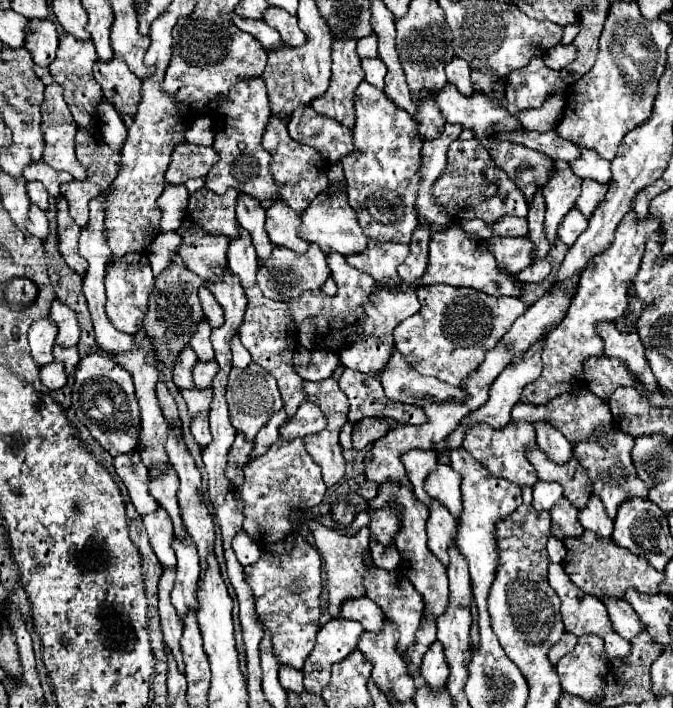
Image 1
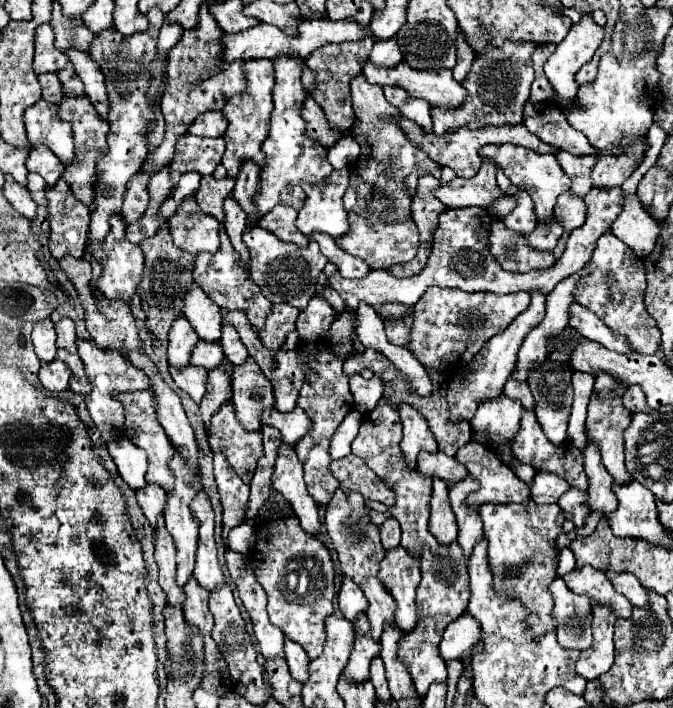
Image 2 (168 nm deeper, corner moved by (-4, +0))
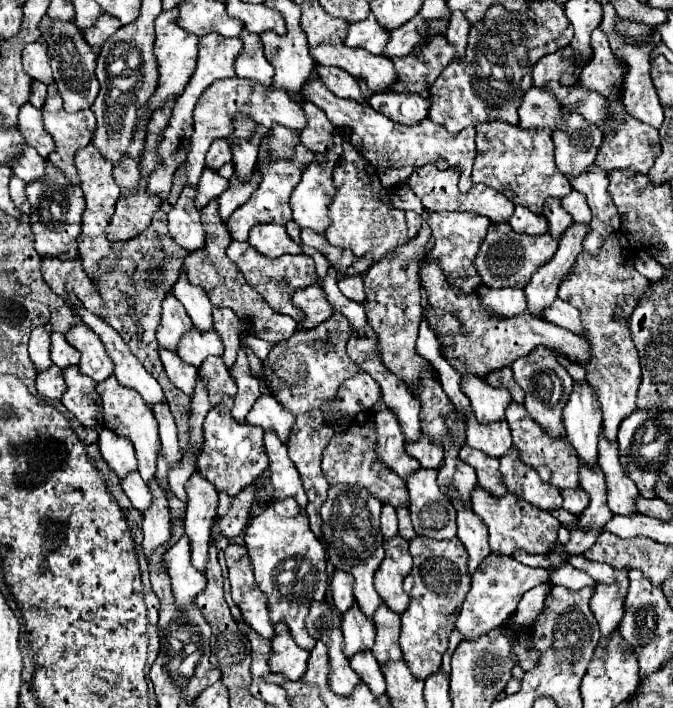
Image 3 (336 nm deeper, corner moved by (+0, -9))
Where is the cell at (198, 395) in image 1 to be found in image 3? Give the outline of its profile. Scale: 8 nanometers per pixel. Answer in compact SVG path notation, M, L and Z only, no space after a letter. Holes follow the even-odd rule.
M159 348L159 356L161 356L161 362L163 362L163 368L169 376L169 380L181 390L185 392L187 396L193 396L195 394L195 384L197 384L197 374L199 370L181 362L179 356L175 352L169 352L169 350L163 350Z

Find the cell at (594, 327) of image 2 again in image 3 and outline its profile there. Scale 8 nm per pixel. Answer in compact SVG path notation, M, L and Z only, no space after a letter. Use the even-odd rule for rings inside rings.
M555 300L553 306L549 308L549 312L545 312L545 316L541 316L545 320L549 320L551 324L555 326L561 326L577 336L583 336L585 334L585 328L583 328L583 322L579 318L579 310L575 306L571 306L569 302L563 302L563 300Z

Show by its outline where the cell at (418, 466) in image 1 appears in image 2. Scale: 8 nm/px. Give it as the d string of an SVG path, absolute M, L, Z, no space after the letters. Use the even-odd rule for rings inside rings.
M401 403L397 407L403 423L403 441L401 451L405 455L405 461L409 467L417 467L417 455L421 449L435 453L437 441L433 439L433 433L429 431L429 423L425 423L423 415L417 415L417 409L409 407L407 403Z

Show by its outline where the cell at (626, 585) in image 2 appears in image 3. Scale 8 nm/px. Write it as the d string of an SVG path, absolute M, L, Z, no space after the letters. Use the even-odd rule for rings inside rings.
M571 556L569 562L571 562L575 568L583 570L585 574L589 574L591 578L595 578L599 584L617 584L617 580L615 580L615 570L613 570L609 564L589 562L589 560L585 560L583 556L575 556L575 558Z

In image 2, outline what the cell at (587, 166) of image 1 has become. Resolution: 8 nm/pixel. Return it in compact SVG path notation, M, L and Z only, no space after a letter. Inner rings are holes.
M527 101L523 123L529 133L553 147L565 149L573 155L597 155L597 149L591 147L587 137L581 131L569 127L567 117L561 115L561 107L553 107L553 101Z

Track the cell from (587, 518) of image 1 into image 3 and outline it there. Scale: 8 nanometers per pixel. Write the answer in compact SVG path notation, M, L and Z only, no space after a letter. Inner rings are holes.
M575 382L563 412L563 426L565 438L575 448L579 460L593 468L597 464L597 442L601 436L601 410L597 408L597 400L589 396L587 382Z

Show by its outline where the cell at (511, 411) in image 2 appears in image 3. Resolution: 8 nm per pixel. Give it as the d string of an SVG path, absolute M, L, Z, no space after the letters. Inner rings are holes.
M473 374L463 376L461 390L471 400L473 412L481 424L493 424L505 420L505 410L511 402L509 392L497 390Z

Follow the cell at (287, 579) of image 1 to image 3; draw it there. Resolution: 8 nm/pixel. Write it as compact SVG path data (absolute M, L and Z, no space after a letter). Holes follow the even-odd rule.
M293 498L269 504L259 516L251 520L245 530L245 544L255 570L255 582L269 600L271 624L285 622L293 640L313 650L315 640L305 628L311 602L323 602L327 590L327 558L319 538L311 532L307 516L301 514Z

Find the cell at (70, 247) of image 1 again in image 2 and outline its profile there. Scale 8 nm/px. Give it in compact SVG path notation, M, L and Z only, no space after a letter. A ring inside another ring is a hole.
M61 177L53 187L47 185L47 215L49 215L49 251L55 259L73 255L81 259L89 239L89 207L81 203Z

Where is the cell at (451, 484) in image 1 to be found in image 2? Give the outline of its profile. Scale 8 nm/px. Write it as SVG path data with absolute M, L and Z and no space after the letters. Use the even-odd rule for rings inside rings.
M421 451L421 459L417 459L417 469L429 477L441 477L447 485L453 485L467 475L463 463L457 463L455 457L441 455L441 451L433 455Z

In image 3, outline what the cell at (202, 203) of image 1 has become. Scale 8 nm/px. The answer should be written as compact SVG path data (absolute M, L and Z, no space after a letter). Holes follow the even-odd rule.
M205 168L205 172L201 174L201 184L197 186L195 208L197 210L203 210L205 204L209 204L211 200L219 198L227 188L229 188L229 182L225 178L221 178L215 170Z

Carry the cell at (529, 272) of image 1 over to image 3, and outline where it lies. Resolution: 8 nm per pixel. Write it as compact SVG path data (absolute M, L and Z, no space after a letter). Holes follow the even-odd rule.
M491 224L489 232L481 244L481 250L477 254L477 270L481 272L483 284L487 288L525 288L533 272L537 268L545 266L557 250L557 242L549 234L541 236L529 236L529 234L517 234L509 228L509 224Z

